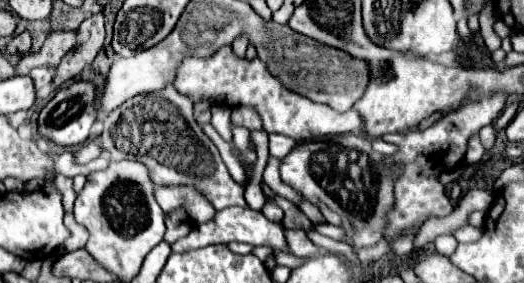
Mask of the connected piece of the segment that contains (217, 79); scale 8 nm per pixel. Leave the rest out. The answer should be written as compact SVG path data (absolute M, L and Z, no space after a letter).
M221 46L211 56L183 58L183 62L177 66L173 86L193 102L201 98L211 98L213 102L225 104L227 108L253 106L263 120L265 132L277 132L293 140L313 140L331 134L351 134L353 130L361 128L361 116L355 110L339 114L331 106L311 102L309 98L287 90L281 84L281 80L269 72L263 60L259 60L257 56L253 60L247 60L245 56L237 58L231 46Z

